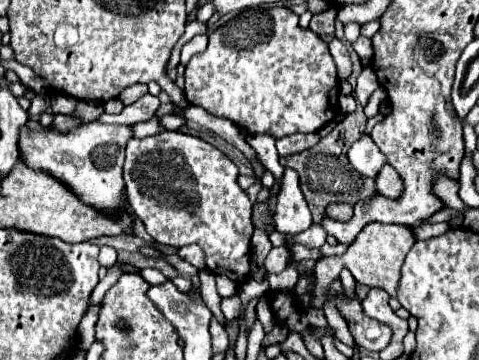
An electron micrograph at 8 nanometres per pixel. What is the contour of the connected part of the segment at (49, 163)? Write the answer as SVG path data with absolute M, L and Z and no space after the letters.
M97 120L89 122L89 124L81 124L77 128L69 128L69 130L33 132L33 130L27 130L27 126L21 126L17 148L19 148L19 160L25 166L29 166L33 170L43 170L49 176L53 176L55 180L63 182L75 194L75 198L79 198L83 204L95 208L103 216L119 218L123 212L131 212L131 216L133 216L133 210L125 204L125 200L121 200L125 144L131 136L133 136L131 126L113 126L113 124L103 124L103 122L97 122Z

